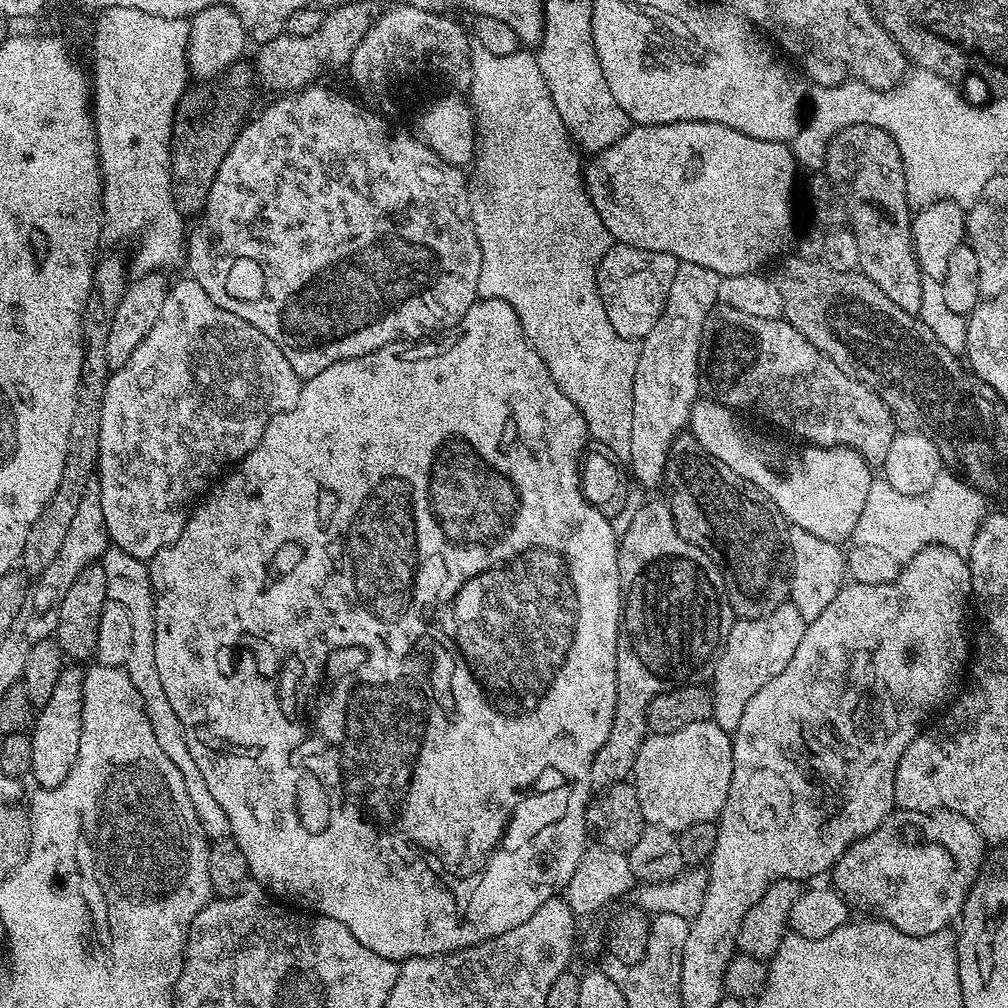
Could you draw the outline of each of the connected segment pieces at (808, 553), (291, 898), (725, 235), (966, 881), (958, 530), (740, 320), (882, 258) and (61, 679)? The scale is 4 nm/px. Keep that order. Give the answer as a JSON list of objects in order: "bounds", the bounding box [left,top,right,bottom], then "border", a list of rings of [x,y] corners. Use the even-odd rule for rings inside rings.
[{"bounds":[788,525,846,624],"border":[[[796,525],[789,527],[788,545],[789,601],[798,608],[798,612],[807,624],[826,610],[843,587],[846,580],[846,554],[837,543],[832,544],[822,539],[814,539],[812,534]]]},{"bounds":[147,299,622,962],"border":[[[477,299],[476,304],[466,310],[456,327],[447,334],[419,342],[387,344],[370,354],[334,362],[334,366],[326,366],[322,374],[314,374],[314,378],[303,381],[295,406],[270,418],[258,446],[254,446],[254,450],[250,450],[250,454],[246,454],[246,458],[242,458],[193,507],[176,541],[158,550],[158,554],[147,561],[156,602],[154,662],[158,662],[158,678],[162,682],[162,690],[166,690],[166,698],[170,698],[170,706],[174,706],[174,714],[178,714],[178,722],[182,722],[186,746],[190,746],[190,758],[194,758],[210,794],[214,794],[218,806],[222,806],[229,819],[231,839],[246,857],[249,877],[285,905],[342,922],[342,926],[346,926],[346,930],[350,930],[350,934],[354,934],[366,950],[374,950],[374,954],[382,954],[382,958],[403,962],[415,956],[444,956],[448,952],[461,952],[464,948],[481,944],[498,934],[506,934],[506,930],[514,930],[514,926],[522,926],[522,922],[526,922],[538,906],[553,899],[568,885],[574,869],[578,867],[578,858],[582,858],[590,843],[586,826],[588,801],[594,792],[590,766],[594,762],[594,754],[602,750],[614,722],[622,585],[618,570],[618,538],[612,529],[612,521],[602,515],[580,489],[582,453],[589,440],[588,427],[578,406],[574,406],[574,402],[558,390],[554,378],[550,378],[546,362],[542,362],[530,341],[524,337],[518,314],[514,314],[511,306],[501,300]]]},{"bounds":[584,120,798,276],"border":[[[691,120],[690,122],[674,122],[673,124],[638,124],[632,127],[618,142],[614,142],[614,146],[610,146],[604,152],[597,152],[591,157],[592,160],[587,161],[584,168],[584,187],[588,190],[588,197],[594,206],[594,210],[598,210],[598,218],[602,218],[602,222],[606,222],[606,230],[610,230],[613,241],[629,244],[632,248],[641,248],[642,250],[650,250],[651,252],[669,252],[673,258],[682,264],[693,264],[694,266],[706,266],[706,270],[714,270],[720,276],[733,276],[734,274],[746,274],[747,272],[755,272],[767,262],[771,256],[779,257],[780,251],[784,248],[784,243],[788,240],[788,235],[792,232],[792,183],[796,180],[796,172],[798,173],[798,165],[796,159],[792,157],[792,149],[787,143],[779,144],[778,142],[766,142],[762,138],[750,138],[746,134],[742,134],[738,130],[734,130],[730,126],[722,126],[714,122],[702,122],[701,120]]]},{"bounds":[830,810,985,936],"border":[[[896,810],[880,823],[878,830],[854,842],[851,848],[840,855],[835,868],[831,869],[830,877],[832,876],[831,883],[836,891],[847,897],[853,905],[876,907],[875,915],[879,919],[894,925],[904,934],[929,936],[949,927],[963,913],[964,900],[985,859],[984,837],[969,820],[962,818],[957,812]]]},{"bounds":[855,475,986,562],"border":[[[959,475],[947,476],[942,480],[944,500],[898,494],[890,482],[883,478],[873,479],[870,494],[866,494],[866,503],[862,506],[862,514],[858,514],[855,543],[894,554],[901,562],[914,558],[918,550],[931,544],[941,544],[955,552],[967,554],[974,542],[974,534],[986,515],[984,494]]]},{"bounds":[700,304,898,466],"border":[[[720,304],[713,308],[712,313],[706,318],[706,322],[702,326],[702,338],[700,339],[700,378],[702,388],[711,399],[717,400],[719,404],[735,410],[737,413],[753,412],[756,416],[761,416],[764,420],[769,420],[776,428],[781,428],[784,432],[789,432],[792,436],[804,440],[805,445],[815,446],[817,448],[852,448],[862,459],[870,466],[883,465],[886,453],[890,451],[890,442],[894,442],[898,431],[894,418],[890,414],[890,410],[882,398],[878,398],[878,394],[874,394],[874,390],[867,388],[862,382],[858,382],[854,378],[850,378],[850,374],[842,374],[842,370],[838,370],[838,366],[834,366],[834,362],[828,360],[826,354],[822,354],[811,344],[802,334],[798,334],[794,330],[794,326],[787,324],[784,319],[767,320],[766,318],[754,318],[751,314],[742,314],[742,310],[734,310],[730,306]]]},{"bounds":[823,124,925,314],"border":[[[873,124],[846,126],[828,143],[823,171],[838,190],[848,211],[847,223],[858,238],[859,271],[864,273],[894,306],[916,314],[924,304],[925,277],[912,251],[913,209],[906,194],[902,154],[886,134]]]},{"bounds":[30,666,85,788],"border":[[[66,666],[62,674],[58,674],[58,686],[54,686],[54,694],[45,704],[39,705],[34,716],[34,723],[30,729],[32,749],[30,762],[32,763],[31,779],[37,780],[40,788],[57,788],[66,782],[66,774],[74,766],[78,758],[78,746],[82,732],[82,686],[84,685],[85,669],[80,666]]]}]

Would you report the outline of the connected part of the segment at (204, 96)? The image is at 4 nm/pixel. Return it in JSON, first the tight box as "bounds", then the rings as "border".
{"bounds":[170,60,256,218],"border":[[[235,60],[214,82],[189,83],[180,95],[176,116],[172,120],[170,178],[174,206],[185,218],[199,217],[204,211],[218,166],[222,166],[222,158],[226,158],[230,146],[234,146],[240,129],[246,123],[246,116],[235,112],[235,108],[236,103],[247,94],[252,80],[254,84],[256,72],[251,61],[247,60]]]}

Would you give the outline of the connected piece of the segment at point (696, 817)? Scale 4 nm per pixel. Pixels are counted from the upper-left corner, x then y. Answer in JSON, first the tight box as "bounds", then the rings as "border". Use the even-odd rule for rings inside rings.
{"bounds":[630,719,731,834],"border":[[[710,719],[706,722],[690,722],[690,726],[682,726],[682,730],[674,730],[674,734],[645,736],[632,767],[630,783],[638,790],[638,803],[642,806],[645,825],[665,828],[678,834],[686,830],[686,826],[694,826],[698,822],[707,820],[715,821],[719,817],[728,797],[731,777],[731,735],[719,728],[715,720]]]}

